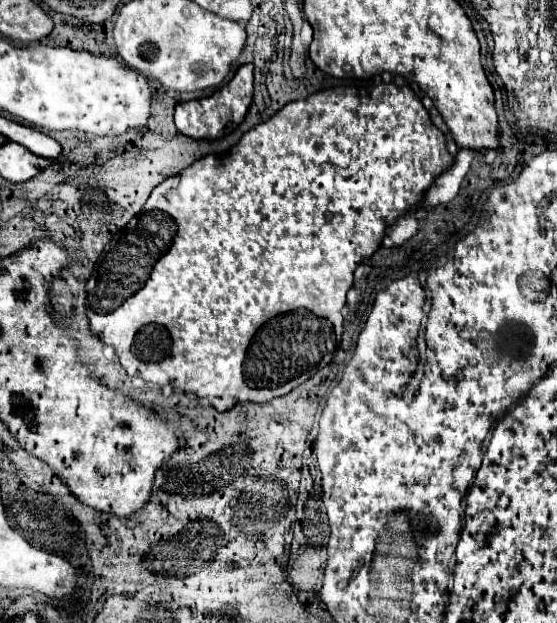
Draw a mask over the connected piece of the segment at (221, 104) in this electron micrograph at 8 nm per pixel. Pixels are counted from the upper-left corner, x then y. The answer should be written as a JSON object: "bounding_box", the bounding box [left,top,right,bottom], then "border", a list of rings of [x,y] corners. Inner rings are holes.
{"bounding_box":[176,63,254,139],"border":[[[246,63],[242,65],[234,79],[230,83],[226,83],[222,89],[218,89],[214,95],[204,97],[204,99],[194,99],[194,101],[184,101],[176,105],[176,129],[192,139],[222,139],[226,135],[230,135],[242,121],[244,115],[252,103],[252,83],[254,83],[254,65]]]}

